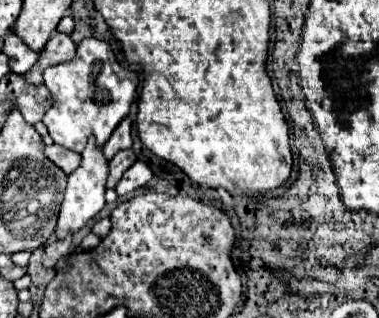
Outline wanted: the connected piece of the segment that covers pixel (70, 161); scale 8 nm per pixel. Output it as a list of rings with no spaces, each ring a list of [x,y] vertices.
[[[57,145],[45,147],[45,157],[49,161],[53,161],[67,175],[73,173],[79,167],[79,163],[81,163],[81,155],[79,153],[73,153],[73,151],[69,151],[65,147],[57,147]]]

